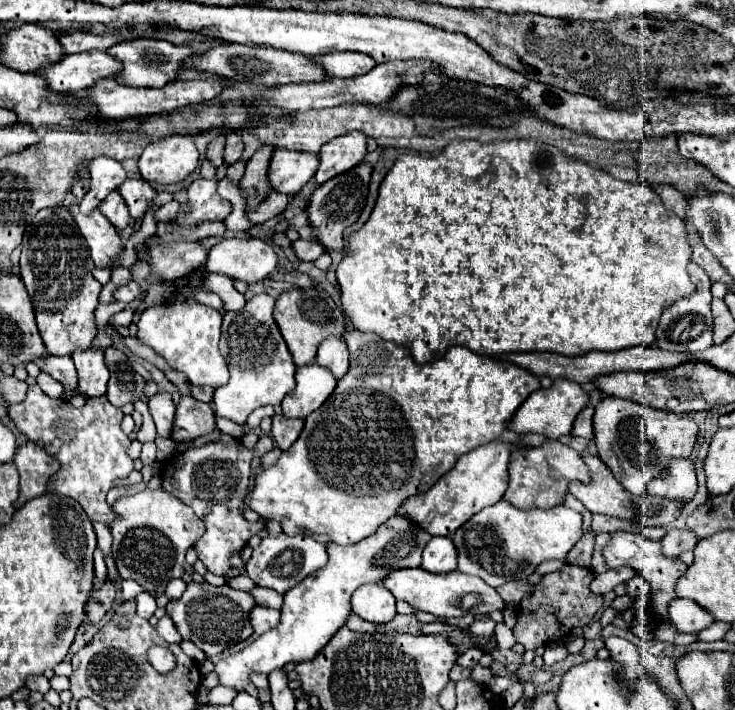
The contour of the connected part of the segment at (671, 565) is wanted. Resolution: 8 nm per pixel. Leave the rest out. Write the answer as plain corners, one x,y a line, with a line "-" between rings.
614,531
612,533
610,543
602,551
602,557
604,557
604,561
606,561
608,567
626,565
626,567
632,567
636,573
644,575
644,579
648,581
650,591
652,591
650,615
654,617
654,621
662,623
662,619
664,619
664,623
670,625
670,619
668,619
668,603
676,599
674,583
676,583
676,579
680,575
684,575
684,571
688,567
680,559
668,559
668,555
664,555
662,545
658,541
650,541
644,535
640,535
640,533
626,533
626,531

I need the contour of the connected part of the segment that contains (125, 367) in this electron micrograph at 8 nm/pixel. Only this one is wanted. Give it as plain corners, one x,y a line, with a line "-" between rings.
108,347
106,351
106,365
110,369
110,381
108,381
108,401
114,407
122,407
126,403
134,403
144,397
146,379
136,373
130,363
124,359
124,353
120,353
114,347

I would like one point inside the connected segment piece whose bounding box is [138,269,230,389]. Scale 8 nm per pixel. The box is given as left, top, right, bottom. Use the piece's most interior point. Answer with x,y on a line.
182,330

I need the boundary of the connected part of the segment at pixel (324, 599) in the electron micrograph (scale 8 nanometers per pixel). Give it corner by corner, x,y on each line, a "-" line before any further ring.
394,515
380,529
354,545
328,543
328,563
320,571
308,575
296,587
284,595
282,621
276,629
260,635
242,651
224,657
216,663
214,673
220,685
232,687
234,691
244,691
250,685
250,675
270,675
276,669
284,669
288,663
304,663
318,655
318,651
334,637
334,633
346,623
350,615
350,597
352,593
366,583
382,583
394,569
420,567
420,557
424,545
430,541
430,533
424,531
416,521
406,515

